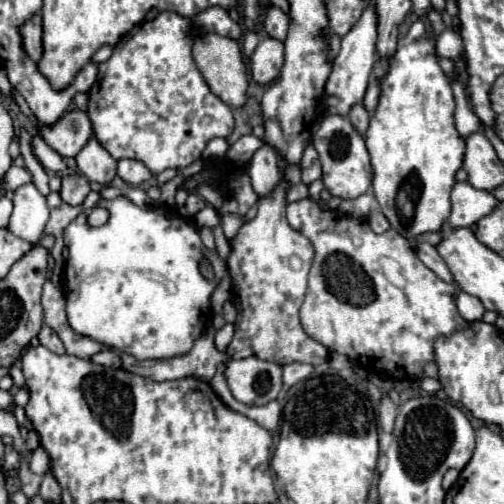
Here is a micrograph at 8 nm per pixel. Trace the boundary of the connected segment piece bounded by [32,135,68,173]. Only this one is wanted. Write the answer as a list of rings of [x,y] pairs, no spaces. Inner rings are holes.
[[[36,135],[36,137],[32,139],[32,151],[34,151],[34,155],[38,157],[38,161],[40,161],[46,169],[56,171],[56,173],[68,169],[68,165],[64,163],[64,159],[62,159],[52,147],[48,147],[40,135]]]

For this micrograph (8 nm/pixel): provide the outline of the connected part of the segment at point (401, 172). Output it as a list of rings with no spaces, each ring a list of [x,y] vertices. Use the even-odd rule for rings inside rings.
[[[430,9],[426,17],[412,21],[408,33],[398,39],[396,53],[388,59],[388,71],[380,79],[380,99],[366,131],[366,147],[372,157],[372,187],[382,213],[388,217],[392,229],[406,239],[426,231],[438,231],[450,215],[450,191],[454,187],[456,171],[464,163],[466,145],[454,123],[454,95],[448,77],[440,69],[434,49],[436,37],[446,29],[438,11]]]

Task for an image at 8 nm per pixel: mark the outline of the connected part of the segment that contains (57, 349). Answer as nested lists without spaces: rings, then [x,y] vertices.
[[[42,327],[42,331],[38,333],[38,339],[40,339],[40,343],[42,343],[44,347],[48,347],[52,353],[58,353],[58,355],[64,353],[62,341],[60,341],[58,335],[54,335],[54,331],[50,331],[48,327]]]

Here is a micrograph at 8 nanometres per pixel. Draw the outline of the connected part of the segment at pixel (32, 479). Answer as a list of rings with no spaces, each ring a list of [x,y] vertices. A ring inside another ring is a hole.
[[[26,461],[20,463],[20,481],[22,481],[22,492],[26,493],[28,499],[32,499],[34,495],[38,495],[42,477],[36,475],[36,473],[32,473],[32,471],[28,469],[28,463],[26,463]]]

